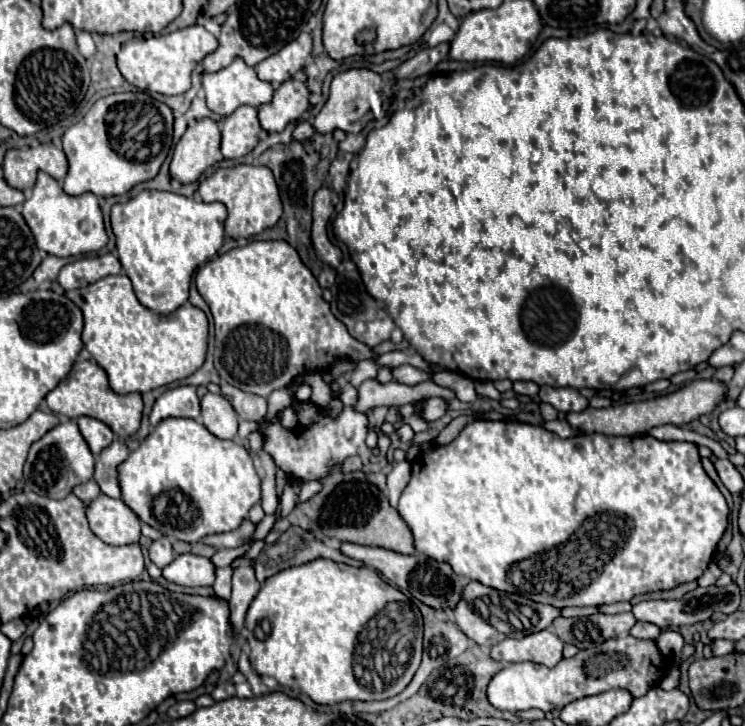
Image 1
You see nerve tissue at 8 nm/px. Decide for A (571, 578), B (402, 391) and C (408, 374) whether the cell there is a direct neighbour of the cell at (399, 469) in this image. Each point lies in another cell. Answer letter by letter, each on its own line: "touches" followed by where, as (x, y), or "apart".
A: touches (405, 486)
B: apart
C: apart

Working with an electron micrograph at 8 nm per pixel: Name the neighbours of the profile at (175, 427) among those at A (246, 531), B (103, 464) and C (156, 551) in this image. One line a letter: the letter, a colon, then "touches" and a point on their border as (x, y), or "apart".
A: touches (224, 531)
B: touches (118, 474)
C: touches (167, 535)

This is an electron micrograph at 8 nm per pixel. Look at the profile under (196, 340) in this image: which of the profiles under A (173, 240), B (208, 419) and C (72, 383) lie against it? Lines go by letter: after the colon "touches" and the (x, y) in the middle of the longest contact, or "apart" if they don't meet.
A: touches (145, 305)
B: apart
C: touches (110, 385)

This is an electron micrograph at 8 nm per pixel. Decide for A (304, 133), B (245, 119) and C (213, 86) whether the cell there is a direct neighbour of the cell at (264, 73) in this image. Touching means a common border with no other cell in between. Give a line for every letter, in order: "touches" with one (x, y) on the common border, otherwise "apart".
A: apart
B: apart
C: touches (263, 79)

